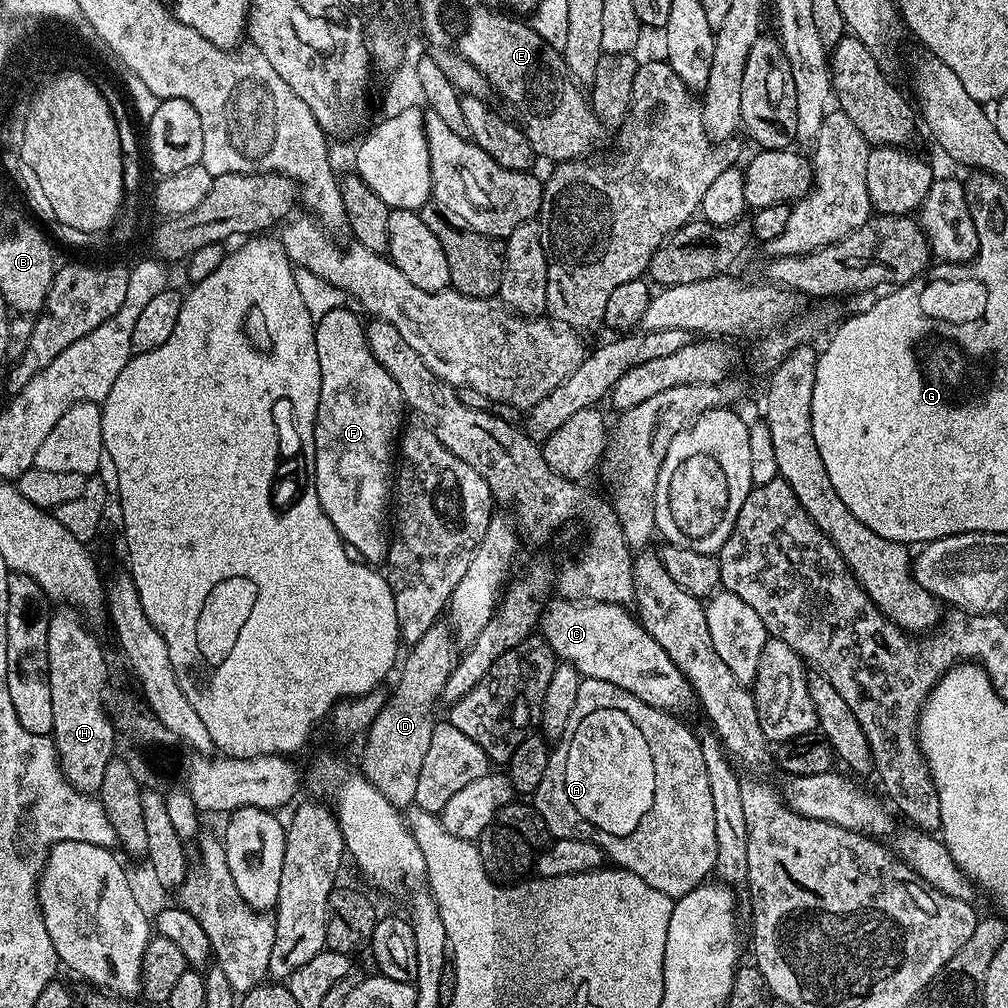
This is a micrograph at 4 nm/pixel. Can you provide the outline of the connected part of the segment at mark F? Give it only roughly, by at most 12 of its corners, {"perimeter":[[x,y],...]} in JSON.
{"perimeter":[[351,307],[315,321],[318,502],[387,561],[406,405]]}

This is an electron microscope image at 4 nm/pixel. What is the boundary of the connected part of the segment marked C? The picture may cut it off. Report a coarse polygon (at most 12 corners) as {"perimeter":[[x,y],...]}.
{"perimeter":[[620,604],[545,607],[539,635],[581,677],[652,708],[688,679]]}

